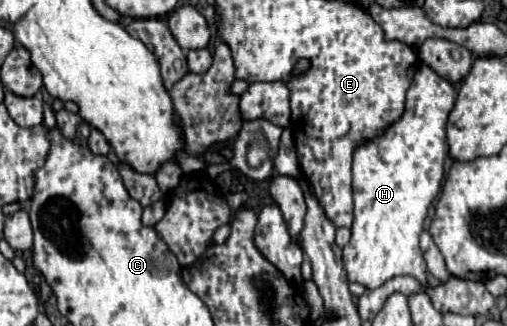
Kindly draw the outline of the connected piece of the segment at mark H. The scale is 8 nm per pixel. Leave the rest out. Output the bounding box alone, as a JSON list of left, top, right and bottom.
[343,66,455,288]

